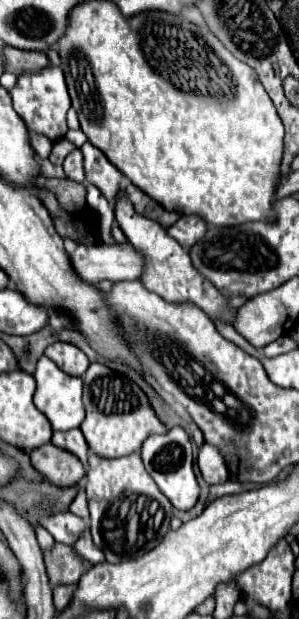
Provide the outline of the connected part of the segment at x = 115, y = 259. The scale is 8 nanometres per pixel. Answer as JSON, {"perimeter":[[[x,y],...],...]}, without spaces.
{"perimeter":[[[129,242],[125,244],[79,244],[71,252],[71,262],[75,272],[91,284],[101,280],[123,282],[139,280],[145,272],[145,258]]]}

